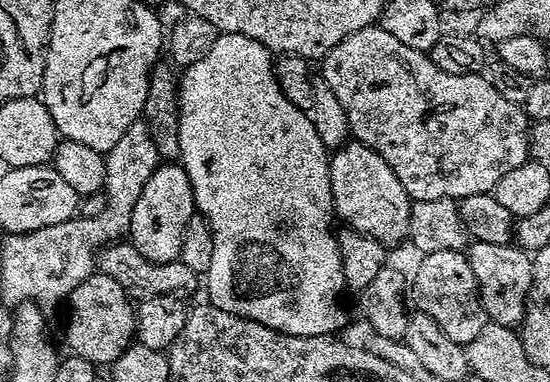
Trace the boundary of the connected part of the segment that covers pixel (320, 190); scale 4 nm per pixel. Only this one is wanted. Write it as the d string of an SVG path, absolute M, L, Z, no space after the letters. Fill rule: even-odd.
M223 32L215 35L211 48L198 61L181 69L180 79L177 81L177 94L179 120L177 159L188 174L188 182L192 182L197 215L203 216L212 230L212 266L208 266L208 270L204 273L204 288L210 291L209 303L215 304L220 310L228 310L232 314L293 336L334 336L341 332L348 323L348 316L338 305L338 299L341 298L342 292L344 293L346 283L342 255L338 249L338 237L334 229L336 213L330 181L330 156L324 142L320 142L316 126L312 126L309 115L303 109L292 106L288 98L284 98L274 77L272 53L263 44L244 34Z

